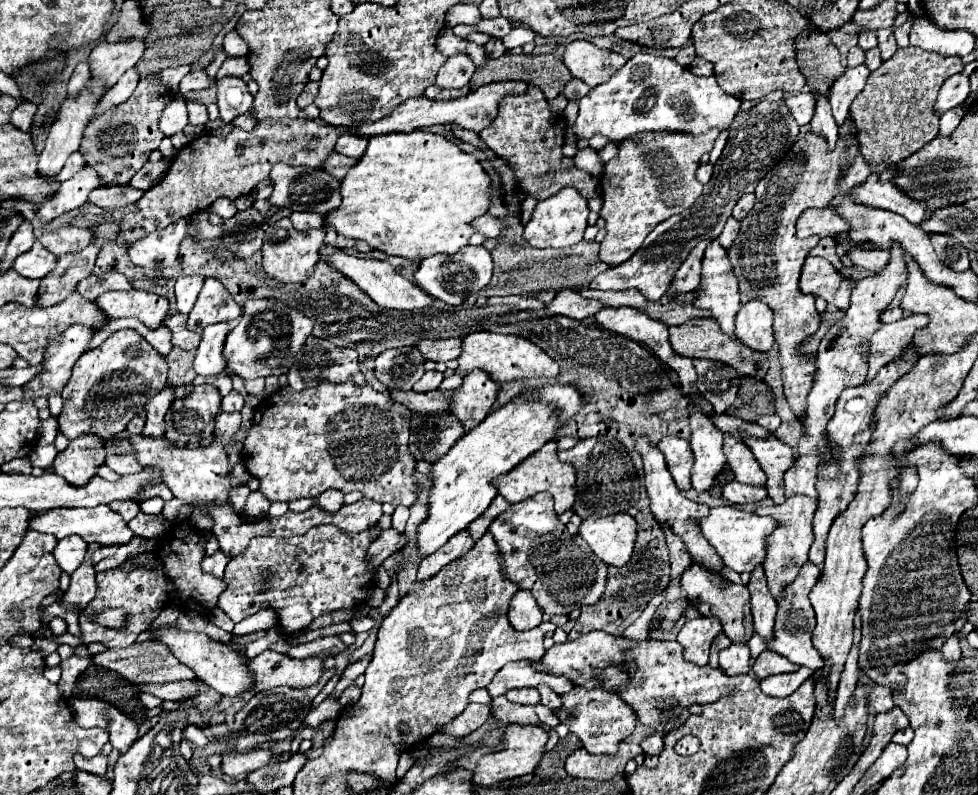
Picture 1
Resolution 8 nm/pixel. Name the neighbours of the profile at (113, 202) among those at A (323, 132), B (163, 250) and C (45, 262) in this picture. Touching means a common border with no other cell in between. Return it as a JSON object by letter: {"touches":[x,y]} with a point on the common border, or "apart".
{"A":{"touches":[128,205]},"B":"apart","C":"apart"}

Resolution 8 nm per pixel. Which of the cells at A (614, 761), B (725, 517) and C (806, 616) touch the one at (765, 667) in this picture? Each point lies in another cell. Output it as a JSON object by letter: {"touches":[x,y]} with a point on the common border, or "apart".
{"A":"apart","B":"apart","C":{"touches":[783,656]}}

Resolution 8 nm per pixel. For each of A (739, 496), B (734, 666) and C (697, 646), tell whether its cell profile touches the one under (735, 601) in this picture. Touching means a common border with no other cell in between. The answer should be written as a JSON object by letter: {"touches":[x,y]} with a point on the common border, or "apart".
{"A":"apart","B":{"touches":[738,642]},"C":{"touches":[717,619]}}

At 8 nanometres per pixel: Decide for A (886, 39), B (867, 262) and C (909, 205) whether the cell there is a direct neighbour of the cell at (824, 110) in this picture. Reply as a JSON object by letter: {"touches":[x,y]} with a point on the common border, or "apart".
{"A":"apart","B":"apart","C":"apart"}

